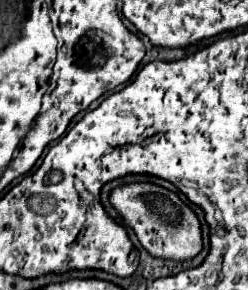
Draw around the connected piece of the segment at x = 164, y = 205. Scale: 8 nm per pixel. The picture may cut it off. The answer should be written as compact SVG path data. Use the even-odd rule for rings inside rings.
M131 182L113 188L109 200L111 206L125 220L125 224L133 228L141 246L151 256L165 260L191 260L203 250L201 222L193 208L187 202L183 202L177 192L171 192L151 182Z

